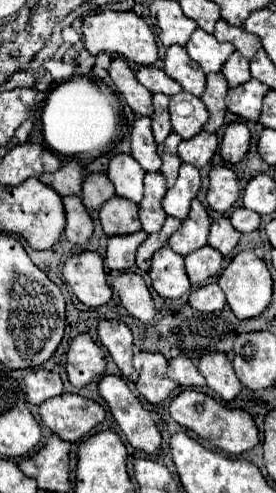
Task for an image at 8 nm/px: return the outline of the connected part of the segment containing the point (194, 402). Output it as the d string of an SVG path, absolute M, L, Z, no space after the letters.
M182 391L174 397L174 401L170 403L170 415L176 423L180 423L182 427L194 431L196 435L200 435L202 439L210 441L214 447L226 451L228 455L240 455L252 447L258 445L260 435L258 435L258 427L252 419L252 415L244 409L230 409L220 405L216 399L212 399L210 395L204 395L200 391Z

